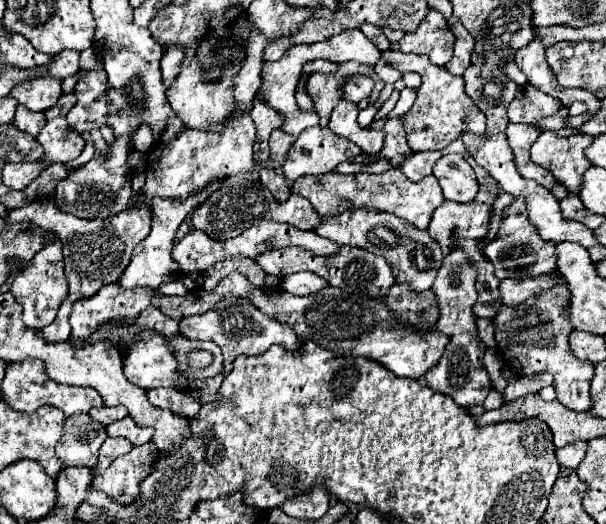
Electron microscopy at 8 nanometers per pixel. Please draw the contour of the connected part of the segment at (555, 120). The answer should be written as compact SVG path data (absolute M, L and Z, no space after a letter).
M563 106L557 114L539 120L539 124L535 124L535 128L537 128L539 132L545 132L545 130L553 130L553 132L557 132L560 129L565 128L564 121L568 116L569 108Z

